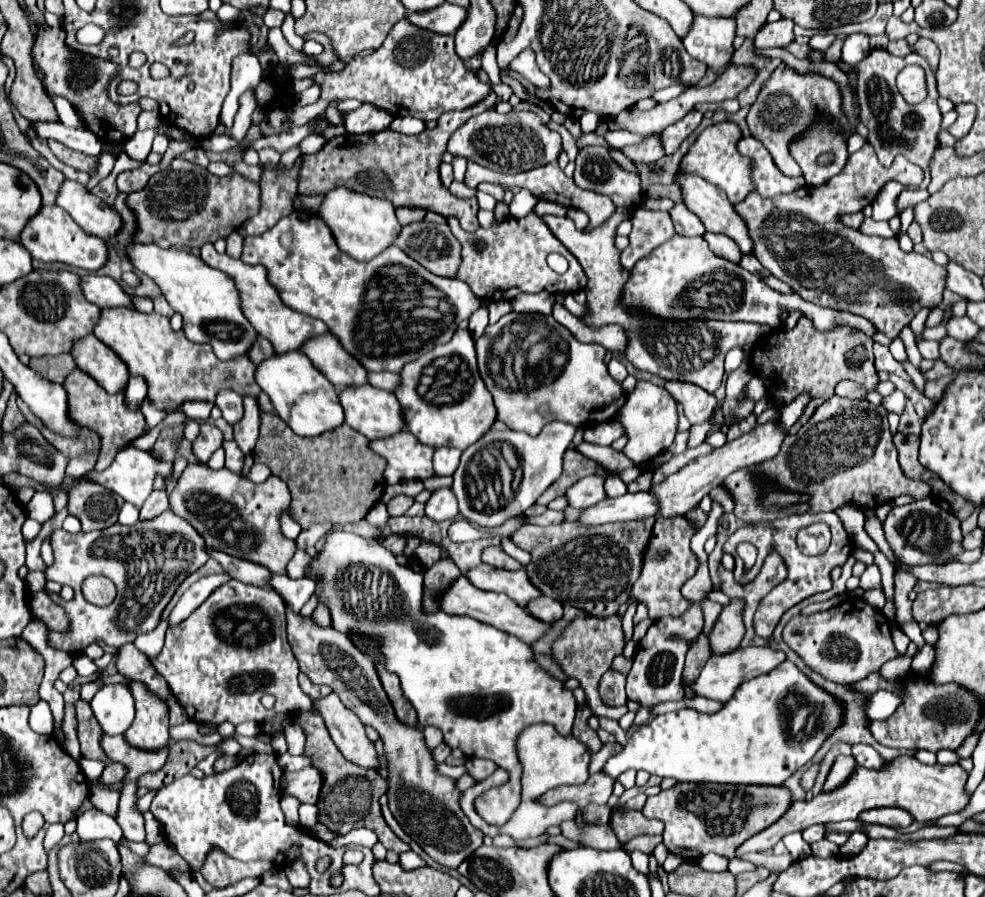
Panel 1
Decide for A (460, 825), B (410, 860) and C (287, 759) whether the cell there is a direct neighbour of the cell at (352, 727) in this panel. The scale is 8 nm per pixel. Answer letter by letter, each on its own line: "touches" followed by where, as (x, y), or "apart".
A: touches (348, 708)
B: apart
C: apart

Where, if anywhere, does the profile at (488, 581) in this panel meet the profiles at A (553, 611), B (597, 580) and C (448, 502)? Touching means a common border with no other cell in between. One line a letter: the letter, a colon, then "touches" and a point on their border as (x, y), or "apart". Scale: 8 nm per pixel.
A: touches (531, 599)
B: touches (530, 581)
C: apart

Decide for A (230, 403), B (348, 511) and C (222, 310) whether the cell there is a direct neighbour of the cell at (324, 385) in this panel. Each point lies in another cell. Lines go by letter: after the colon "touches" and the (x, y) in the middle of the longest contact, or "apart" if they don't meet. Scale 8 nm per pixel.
A: apart
B: touches (318, 434)
C: apart

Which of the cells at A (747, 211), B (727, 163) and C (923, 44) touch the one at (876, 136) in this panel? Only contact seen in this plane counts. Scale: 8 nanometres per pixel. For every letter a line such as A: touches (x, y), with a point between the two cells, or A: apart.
A: touches (876, 155)
B: apart
C: touches (926, 60)

